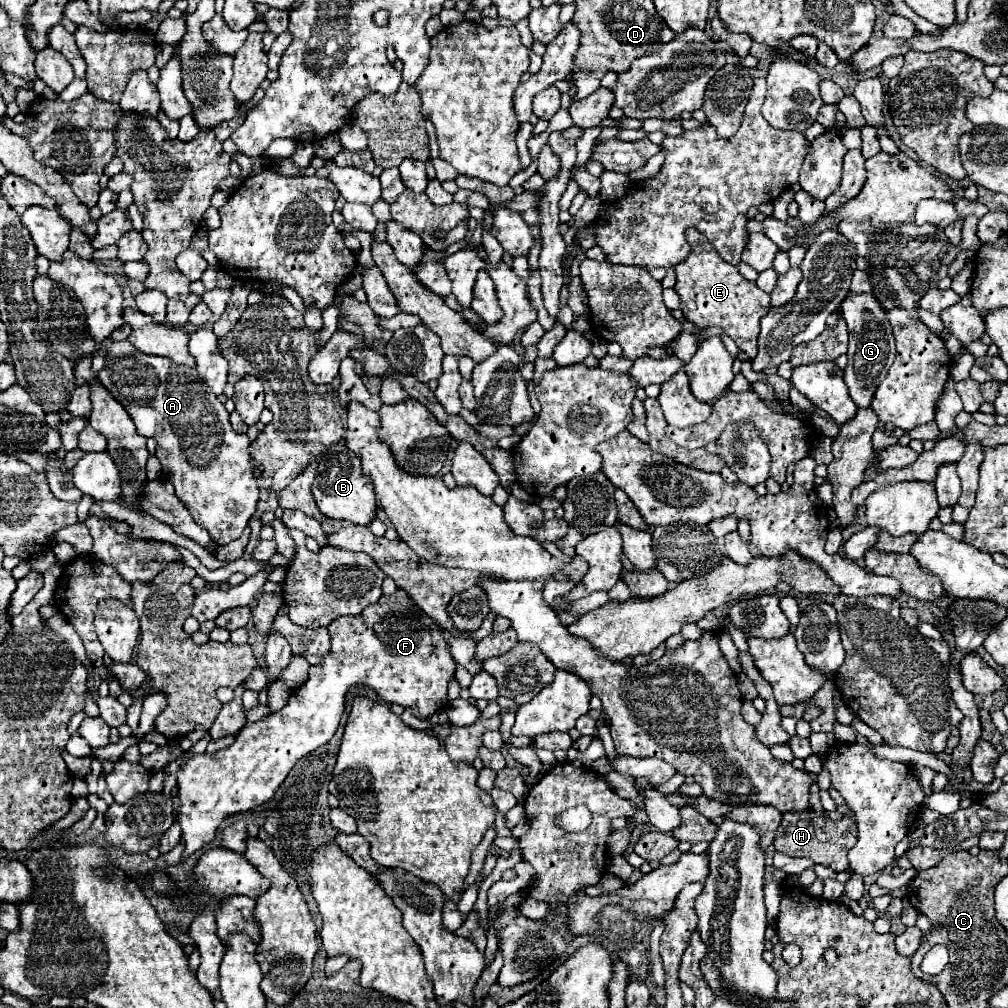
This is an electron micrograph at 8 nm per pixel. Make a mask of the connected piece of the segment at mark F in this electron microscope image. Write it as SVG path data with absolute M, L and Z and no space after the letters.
M396 591L394 595L382 595L378 603L368 605L362 615L356 617L338 617L328 627L332 635L332 649L326 657L322 657L320 665L310 667L308 681L298 689L292 691L290 701L284 709L278 713L272 713L260 721L246 723L244 729L236 735L234 743L214 755L200 753L192 755L180 769L178 769L178 787L182 785L180 797L180 813L178 823L182 827L182 843L184 853L182 859L188 859L194 851L206 847L212 843L218 835L220 823L234 815L234 813L246 813L256 809L258 805L272 799L276 789L282 785L282 781L288 777L290 769L298 763L300 757L312 753L314 749L328 743L338 729L338 723L344 713L344 695L354 685L366 685L374 689L380 699L384 699L388 705L396 703L412 711L414 717L426 719L426 715L434 715L436 711L444 709L448 703L448 683L454 679L456 673L456 661L450 653L450 645L444 639L440 627L436 621L432 621L426 613L422 613L418 607L412 605L412 599L404 595L404 591Z

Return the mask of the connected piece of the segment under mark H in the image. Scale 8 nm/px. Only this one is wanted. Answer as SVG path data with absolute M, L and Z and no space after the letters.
M806 809L800 813L794 813L794 811L784 813L774 839L774 847L778 853L790 855L790 857L808 857L814 863L830 867L834 871L846 871L850 867L848 851L856 845L856 841L858 841L858 827L854 819L846 817L840 821L832 821L832 819L824 819L814 809Z

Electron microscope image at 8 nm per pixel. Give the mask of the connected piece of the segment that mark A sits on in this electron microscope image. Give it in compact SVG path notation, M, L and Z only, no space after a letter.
M128 341L112 343L112 347L104 349L104 357L104 369L98 373L100 383L132 415L138 433L156 439L156 457L162 463L162 473L174 485L178 499L188 507L194 521L204 527L212 539L220 539L220 543L224 545L238 539L246 529L250 517L256 513L258 503L256 479L244 479L246 471L232 471L232 467L246 469L248 465L248 437L232 429L228 421L228 411L218 401L218 397L208 391L208 385L196 375L196 369L176 365L166 357L146 355Z

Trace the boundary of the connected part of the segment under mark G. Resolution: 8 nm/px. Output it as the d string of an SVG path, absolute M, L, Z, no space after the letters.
M850 293L842 303L842 317L846 319L850 331L848 367L844 369L844 383L848 385L848 393L858 407L870 407L878 385L888 375L888 369L896 357L892 329L884 309L880 307L878 299L872 293L862 293L862 295Z

